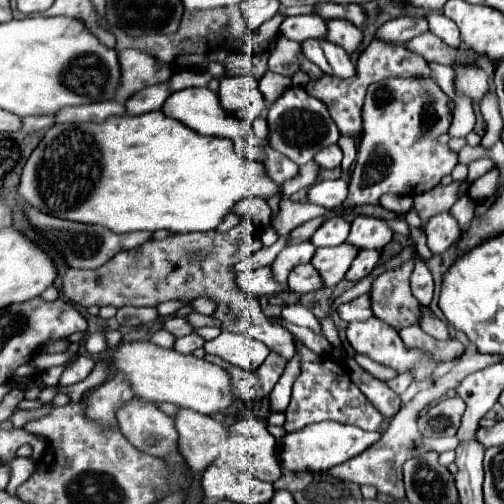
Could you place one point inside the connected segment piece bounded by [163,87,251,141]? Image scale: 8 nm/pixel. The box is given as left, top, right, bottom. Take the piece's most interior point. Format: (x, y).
(199, 109)

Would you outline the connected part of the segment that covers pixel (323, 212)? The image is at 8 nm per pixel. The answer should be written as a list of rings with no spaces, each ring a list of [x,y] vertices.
[[[283,197],[279,207],[281,207],[281,211],[279,211],[277,219],[273,221],[273,227],[277,227],[279,235],[291,233],[301,223],[305,223],[309,219],[315,219],[315,217],[325,217],[331,211],[319,207],[319,205],[293,205],[289,201],[289,197]]]

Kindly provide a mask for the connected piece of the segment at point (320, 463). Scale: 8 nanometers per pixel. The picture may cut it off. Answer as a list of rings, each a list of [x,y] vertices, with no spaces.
[[[321,421],[321,423],[311,423],[309,427],[301,429],[301,431],[287,433],[285,437],[281,437],[277,441],[277,457],[279,457],[283,471],[293,471],[293,473],[327,471],[327,469],[341,465],[341,463],[349,461],[351,457],[359,455],[361,451],[365,451],[379,439],[381,439],[379,431],[363,431],[359,427],[341,425],[335,421]]]

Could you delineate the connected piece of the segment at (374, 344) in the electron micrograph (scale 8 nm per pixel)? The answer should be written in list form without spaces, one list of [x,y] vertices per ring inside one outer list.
[[[375,315],[369,317],[367,321],[349,323],[347,325],[347,341],[351,343],[351,347],[357,353],[363,353],[363,355],[387,365],[387,367],[393,367],[393,369],[397,369],[397,373],[405,373],[407,369],[411,369],[415,375],[415,381],[429,381],[431,373],[437,367],[437,365],[429,363],[427,359],[423,359],[423,355],[419,355],[419,351],[407,351],[403,341],[399,339],[399,333],[389,323],[385,323],[383,319],[379,319]]]

